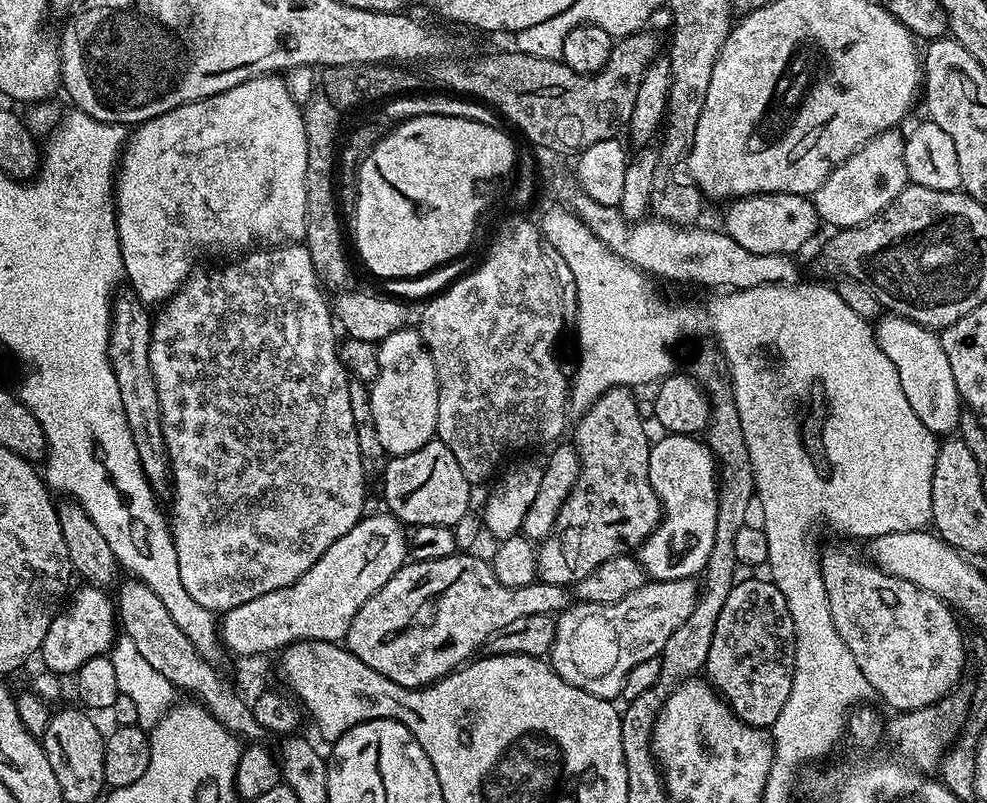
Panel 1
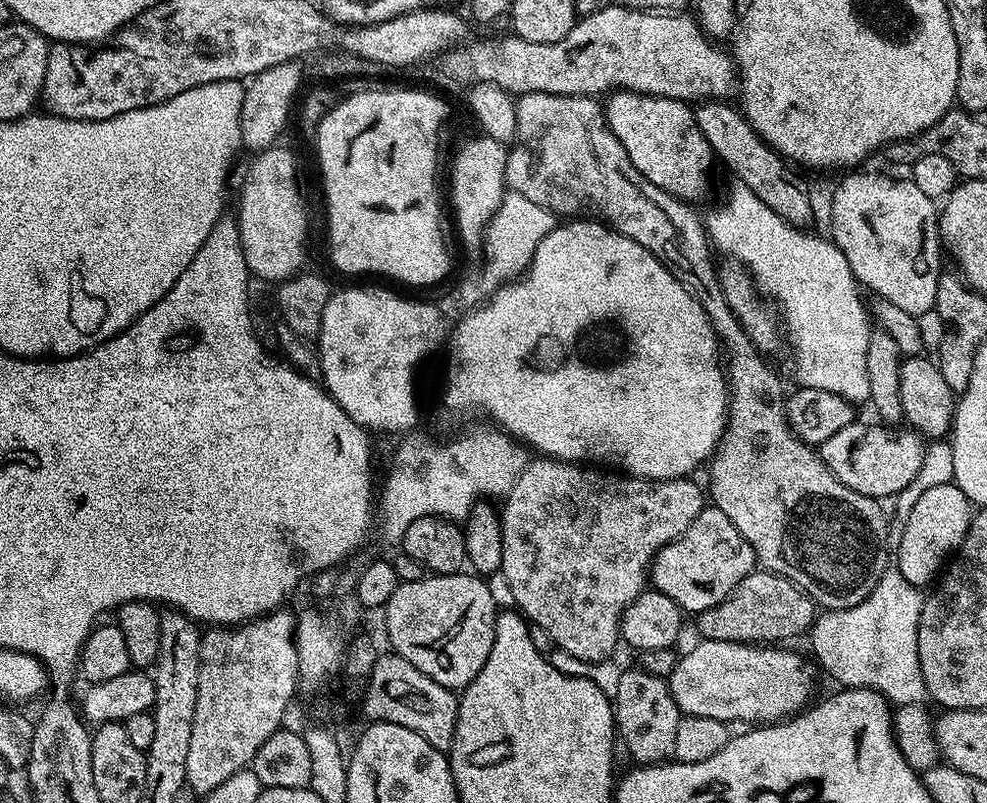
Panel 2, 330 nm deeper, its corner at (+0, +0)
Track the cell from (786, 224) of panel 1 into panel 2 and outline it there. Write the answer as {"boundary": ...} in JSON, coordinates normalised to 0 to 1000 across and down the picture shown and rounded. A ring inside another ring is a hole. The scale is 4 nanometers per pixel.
{"boundary":[[[625,112],[615,125],[611,137],[616,159],[628,173],[634,192],[638,192],[638,202],[646,217],[687,249],[705,252],[717,234],[723,196],[719,177],[715,177],[715,167],[707,162],[704,138],[691,125],[645,115]]]}

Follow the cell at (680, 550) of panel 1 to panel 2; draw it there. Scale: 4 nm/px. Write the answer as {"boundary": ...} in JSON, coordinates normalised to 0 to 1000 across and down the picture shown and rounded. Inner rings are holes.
{"boundary":[[[868,526],[849,535],[845,545],[837,545],[837,550],[830,553],[829,567],[853,605],[884,620],[907,620],[916,606],[922,605],[933,584],[938,548],[927,535],[908,539],[895,527],[887,527]]]}

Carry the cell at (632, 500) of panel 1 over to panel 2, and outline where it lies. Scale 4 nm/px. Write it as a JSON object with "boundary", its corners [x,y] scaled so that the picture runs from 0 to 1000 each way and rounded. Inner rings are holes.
{"boundary":[[[714,630],[703,650],[689,669],[681,672],[661,695],[659,727],[664,736],[683,745],[694,765],[714,762],[719,755],[727,755],[744,735],[752,720],[767,706],[768,699],[760,675],[748,665],[748,655],[723,630]]]}

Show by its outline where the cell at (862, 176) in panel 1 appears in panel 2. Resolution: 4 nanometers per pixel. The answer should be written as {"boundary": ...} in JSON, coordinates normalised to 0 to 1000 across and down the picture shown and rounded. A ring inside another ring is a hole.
{"boundary":[[[875,212],[859,217],[864,219],[857,220],[843,244],[841,298],[849,306],[849,311],[853,311],[853,316],[857,316],[857,326],[861,326],[861,336],[867,344],[868,355],[876,360],[879,357],[884,370],[906,376],[906,381],[918,386],[918,391],[931,396],[948,382],[954,337],[949,255],[938,242],[934,242],[934,237],[930,237],[922,222],[911,224],[908,219],[895,219],[892,214],[871,213]]]}

